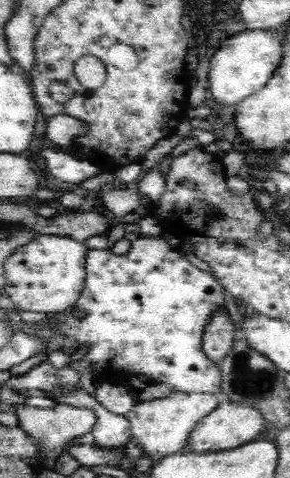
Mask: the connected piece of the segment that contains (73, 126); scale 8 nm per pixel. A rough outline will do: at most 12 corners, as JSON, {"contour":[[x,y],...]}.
{"contour":[[70,115],[47,118],[45,136],[55,148],[66,149],[88,130]]}

